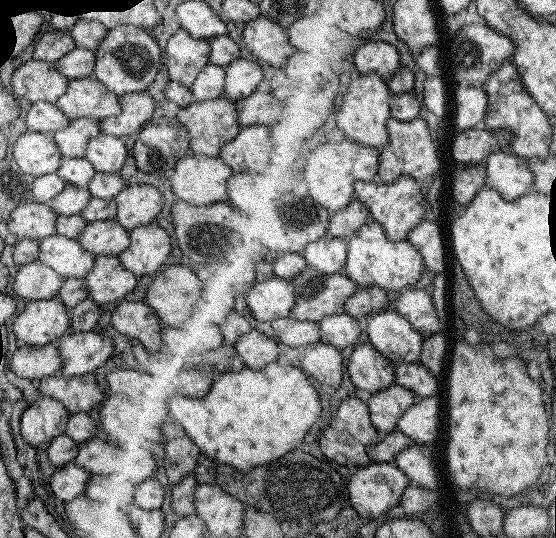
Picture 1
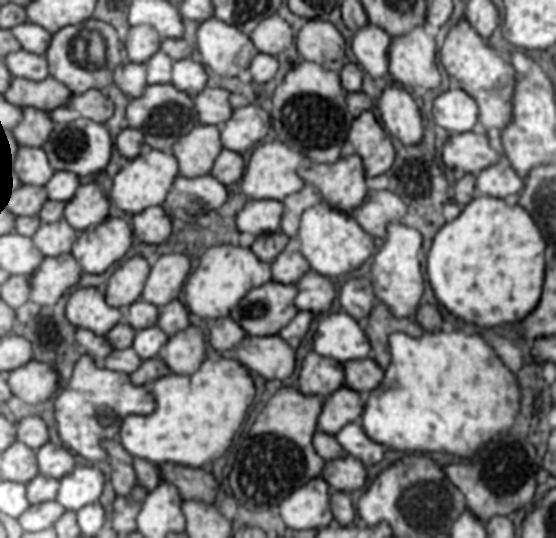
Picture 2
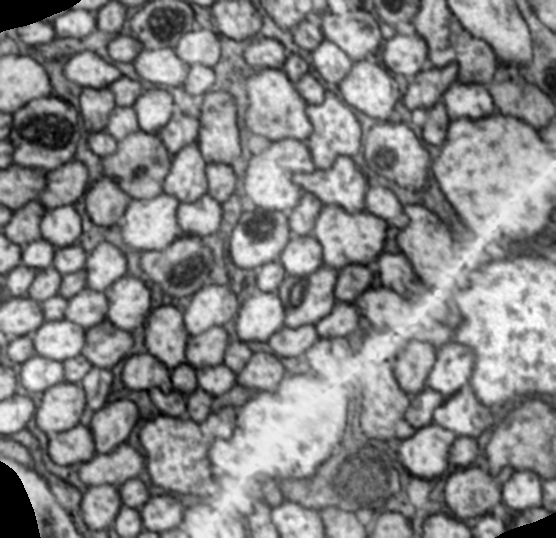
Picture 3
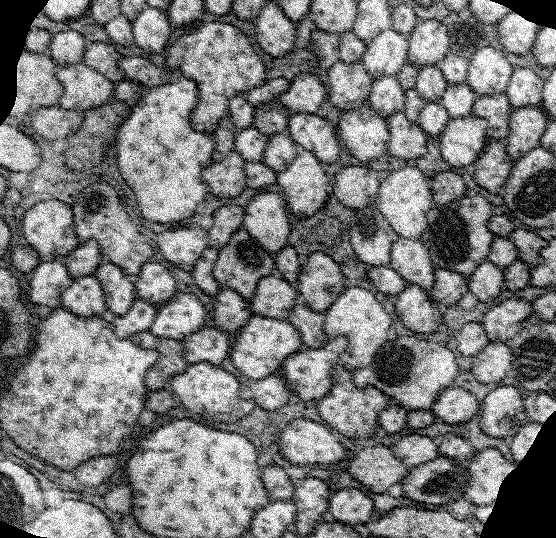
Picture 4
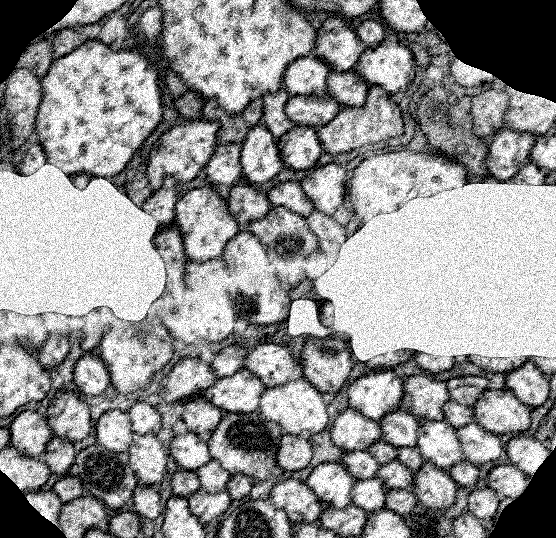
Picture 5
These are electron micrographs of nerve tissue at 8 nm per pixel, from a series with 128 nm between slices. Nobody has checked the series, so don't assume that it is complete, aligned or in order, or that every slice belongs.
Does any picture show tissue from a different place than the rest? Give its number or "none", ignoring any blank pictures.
none

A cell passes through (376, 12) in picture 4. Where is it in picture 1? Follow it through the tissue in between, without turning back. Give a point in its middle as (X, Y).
(35, 282)

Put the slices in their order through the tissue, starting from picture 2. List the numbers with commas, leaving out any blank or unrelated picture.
2, 4, 5, 3, 1

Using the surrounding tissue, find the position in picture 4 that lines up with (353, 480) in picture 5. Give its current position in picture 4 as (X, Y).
(449, 127)

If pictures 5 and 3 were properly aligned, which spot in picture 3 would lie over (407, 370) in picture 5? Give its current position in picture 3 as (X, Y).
(130, 343)

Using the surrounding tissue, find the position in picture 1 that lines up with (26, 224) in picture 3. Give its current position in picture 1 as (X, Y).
(69, 139)

